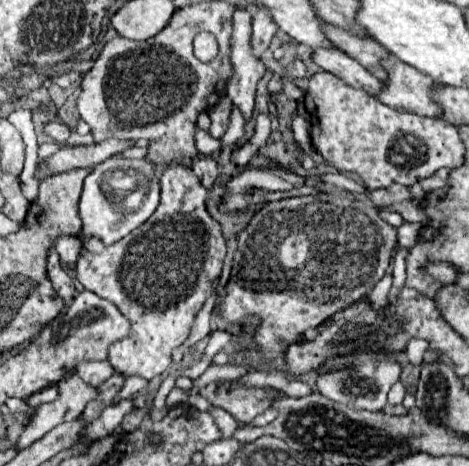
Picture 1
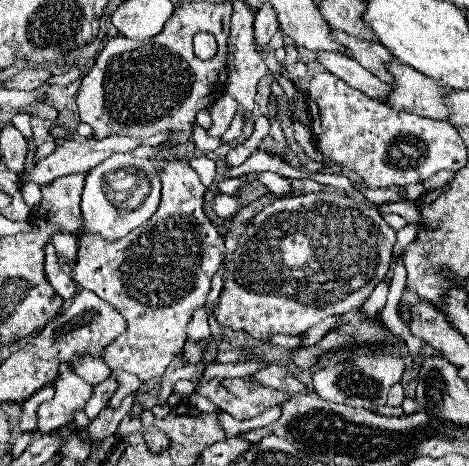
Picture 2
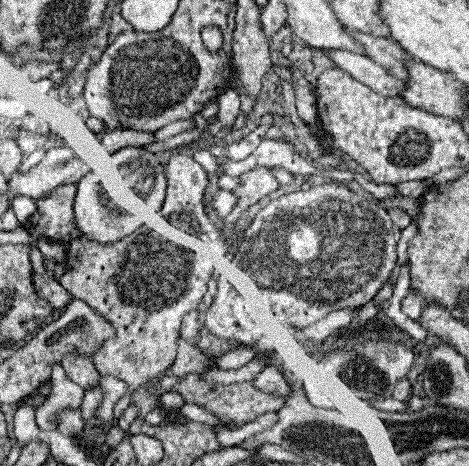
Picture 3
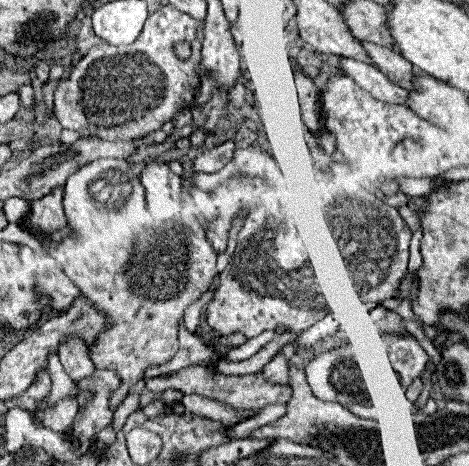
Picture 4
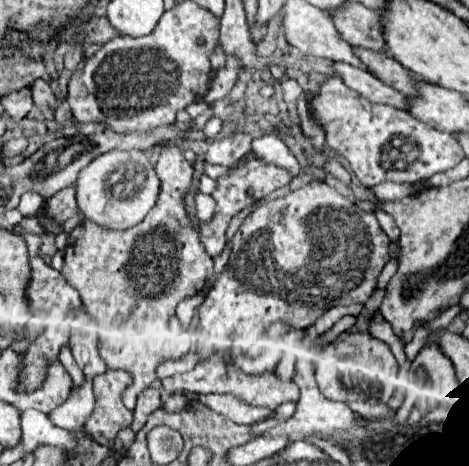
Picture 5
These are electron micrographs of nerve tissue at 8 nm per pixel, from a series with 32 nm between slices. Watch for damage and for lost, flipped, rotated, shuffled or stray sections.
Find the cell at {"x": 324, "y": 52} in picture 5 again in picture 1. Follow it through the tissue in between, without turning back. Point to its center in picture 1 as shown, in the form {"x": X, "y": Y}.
{"x": 292, "y": 11}

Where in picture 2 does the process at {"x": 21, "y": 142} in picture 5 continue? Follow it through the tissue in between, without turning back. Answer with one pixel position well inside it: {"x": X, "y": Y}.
{"x": 14, "y": 149}

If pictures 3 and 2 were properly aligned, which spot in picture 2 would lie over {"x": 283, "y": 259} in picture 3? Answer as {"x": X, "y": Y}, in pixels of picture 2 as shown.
{"x": 277, "y": 265}

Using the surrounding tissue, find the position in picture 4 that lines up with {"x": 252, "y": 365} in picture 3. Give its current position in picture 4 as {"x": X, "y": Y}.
{"x": 256, "y": 358}

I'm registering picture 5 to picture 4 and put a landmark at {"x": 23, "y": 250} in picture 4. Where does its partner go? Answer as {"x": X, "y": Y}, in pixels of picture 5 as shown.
{"x": 34, "y": 241}

